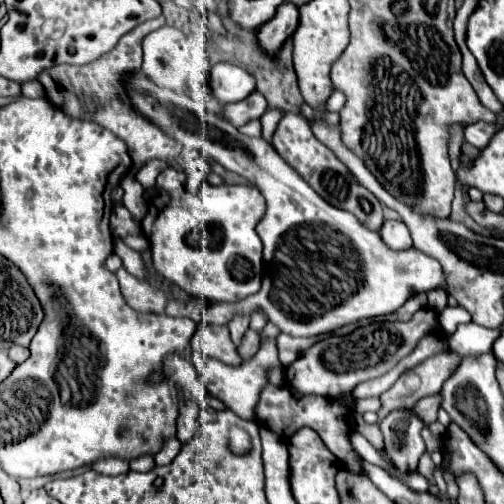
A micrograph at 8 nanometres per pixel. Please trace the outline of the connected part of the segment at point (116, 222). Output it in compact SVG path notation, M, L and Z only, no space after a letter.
M124 206L114 208L114 216L110 216L110 228L118 236L128 236L128 234L140 234L140 224L136 224L130 216L130 212Z

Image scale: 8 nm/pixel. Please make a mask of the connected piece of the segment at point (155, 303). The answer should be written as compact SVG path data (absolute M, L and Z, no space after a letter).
M120 268L116 272L116 276L118 276L118 284L120 284L120 290L122 290L122 296L126 298L130 308L134 308L138 312L158 312L158 314L164 312L164 306L166 306L168 298L160 290L152 288L146 282L136 280L124 268Z

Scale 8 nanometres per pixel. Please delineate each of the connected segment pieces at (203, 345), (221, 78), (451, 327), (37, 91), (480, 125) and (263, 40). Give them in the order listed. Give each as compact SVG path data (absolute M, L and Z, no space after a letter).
M204 322L198 324L198 330L190 340L190 350L208 358L216 358L228 366L242 364L242 358L238 356L238 350L230 340L228 326L224 324L222 326L210 326Z
M220 62L212 67L210 71L210 82L214 96L220 102L238 102L246 98L254 88L254 78L240 66Z
M448 306L442 312L438 312L438 322L440 322L440 328L442 328L442 332L446 336L454 334L460 324L468 324L470 320L472 320L470 312L466 308L462 308L462 306L454 306L454 308Z
M32 80L32 82L24 82L22 84L22 96L28 96L28 98L40 98L44 96L44 88L38 80Z
M476 122L476 124L470 124L466 126L464 134L466 134L466 140L472 144L472 146L478 146L478 148L484 148L492 136L498 132L498 124L488 124L488 122Z
M286 2L278 8L276 16L258 30L258 42L270 56L274 56L284 44L284 40L294 34L296 26L298 26L298 8L296 4Z

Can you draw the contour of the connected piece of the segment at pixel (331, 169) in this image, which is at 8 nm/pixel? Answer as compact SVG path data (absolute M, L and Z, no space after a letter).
M286 112L272 136L272 146L328 204L352 212L370 230L382 228L384 218L382 218L382 204L378 202L378 198L362 184L358 184L358 180L354 180L354 174L350 174L350 170L342 162L338 162L324 144L318 144L318 140L314 140L308 120L304 120L298 114Z

